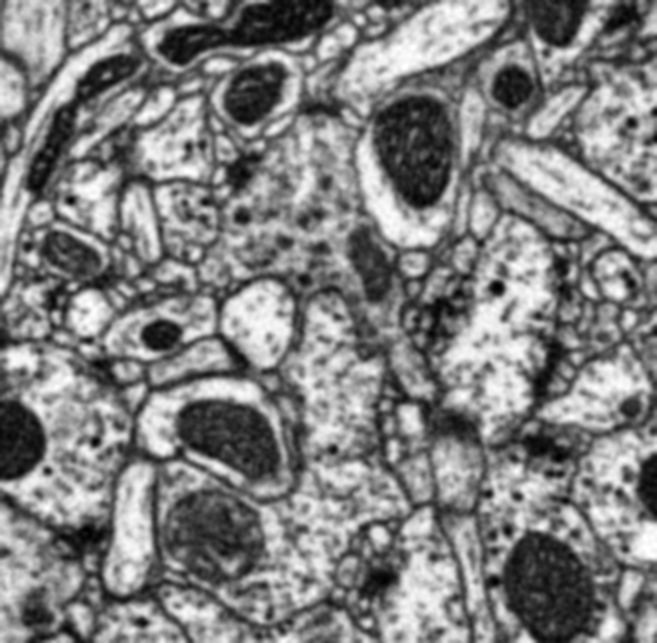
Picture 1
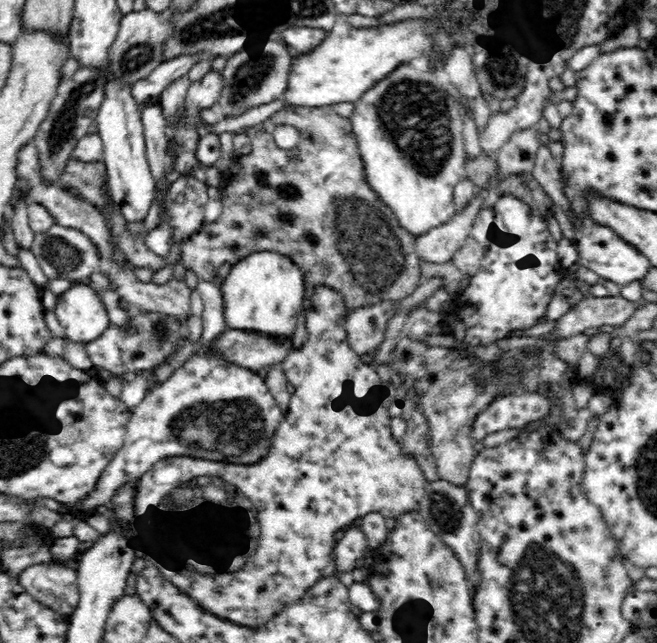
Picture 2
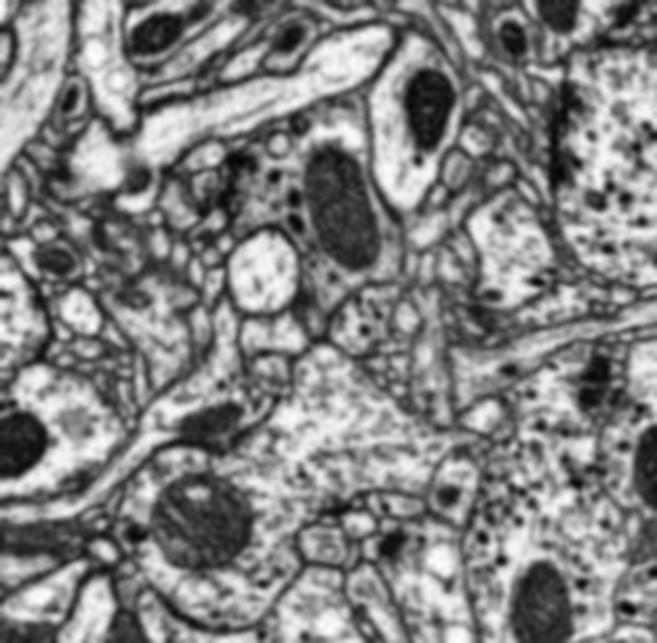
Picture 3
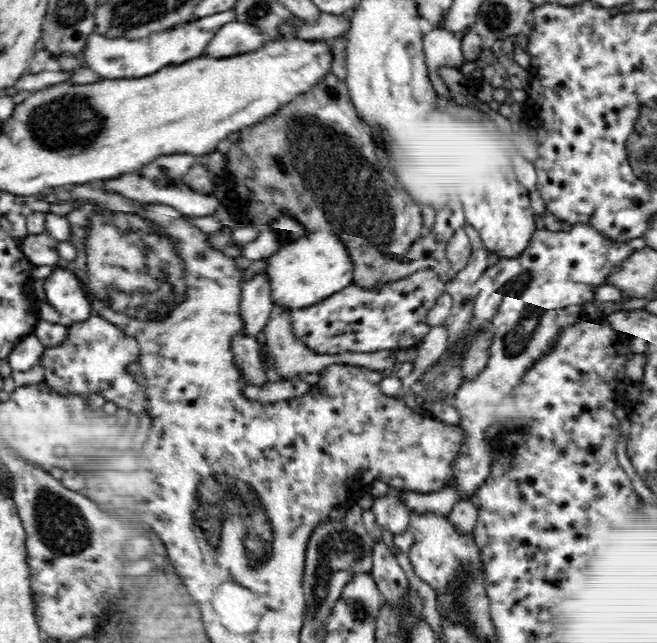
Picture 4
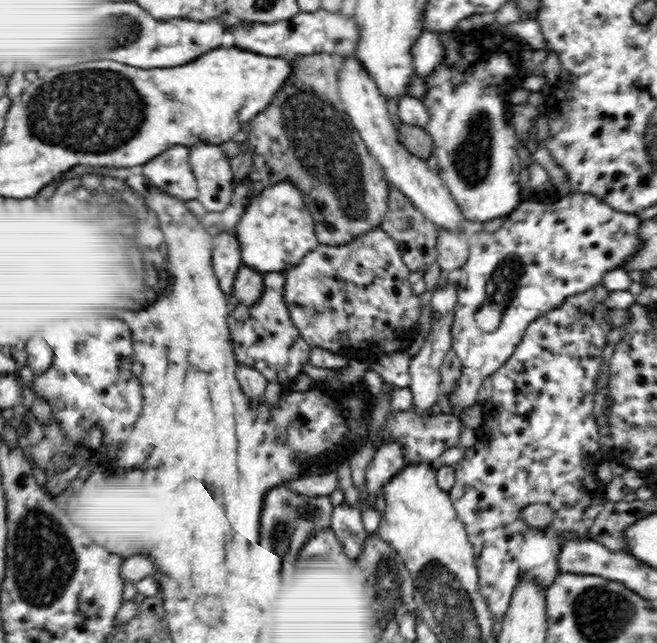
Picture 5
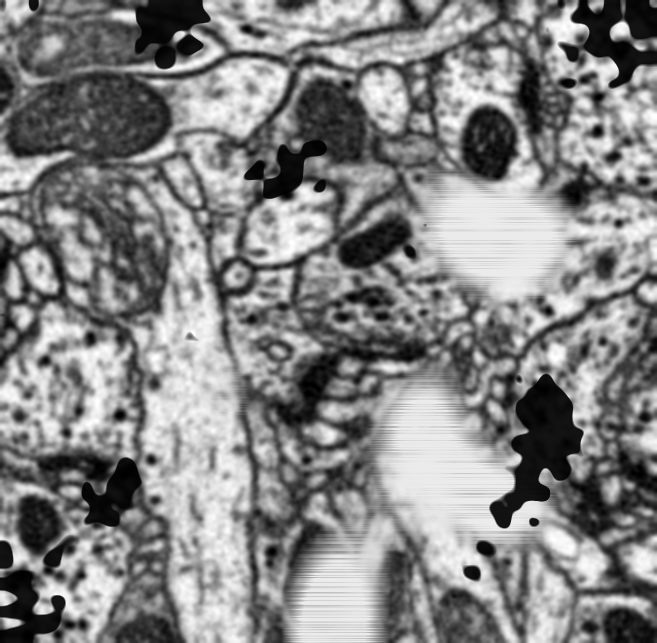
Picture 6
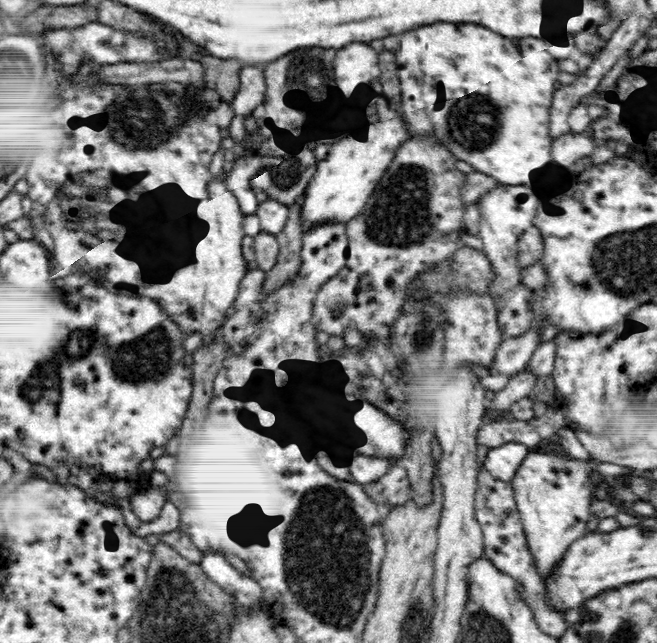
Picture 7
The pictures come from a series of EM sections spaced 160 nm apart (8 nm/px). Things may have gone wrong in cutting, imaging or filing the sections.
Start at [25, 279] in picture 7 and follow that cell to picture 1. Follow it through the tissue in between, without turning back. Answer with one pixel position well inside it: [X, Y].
[87, 314]

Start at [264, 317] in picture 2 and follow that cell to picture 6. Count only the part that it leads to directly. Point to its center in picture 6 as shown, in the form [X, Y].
[292, 223]

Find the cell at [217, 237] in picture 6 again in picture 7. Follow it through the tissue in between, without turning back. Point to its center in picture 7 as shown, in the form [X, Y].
[274, 216]

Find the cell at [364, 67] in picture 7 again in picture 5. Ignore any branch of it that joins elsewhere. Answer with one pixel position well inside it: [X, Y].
[360, 95]

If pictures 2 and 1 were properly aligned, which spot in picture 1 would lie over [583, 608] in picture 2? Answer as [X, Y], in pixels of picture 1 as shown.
[583, 599]

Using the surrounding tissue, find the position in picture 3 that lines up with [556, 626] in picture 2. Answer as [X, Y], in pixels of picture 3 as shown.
[555, 624]

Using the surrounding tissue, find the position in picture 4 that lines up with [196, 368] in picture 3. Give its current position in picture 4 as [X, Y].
[209, 360]

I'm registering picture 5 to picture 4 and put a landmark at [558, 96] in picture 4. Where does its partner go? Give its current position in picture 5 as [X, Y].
[586, 82]

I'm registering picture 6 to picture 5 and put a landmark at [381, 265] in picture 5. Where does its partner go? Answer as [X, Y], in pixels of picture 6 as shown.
[402, 261]

